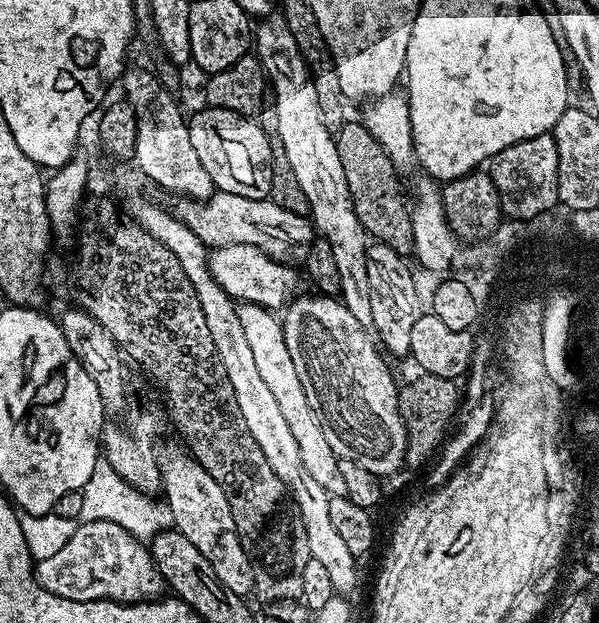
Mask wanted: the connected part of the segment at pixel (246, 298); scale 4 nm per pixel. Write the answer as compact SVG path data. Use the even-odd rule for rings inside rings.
M226 245L215 248L209 254L208 268L218 285L230 298L245 303L257 303L260 307L280 309L297 294L295 266L271 259L254 245Z

